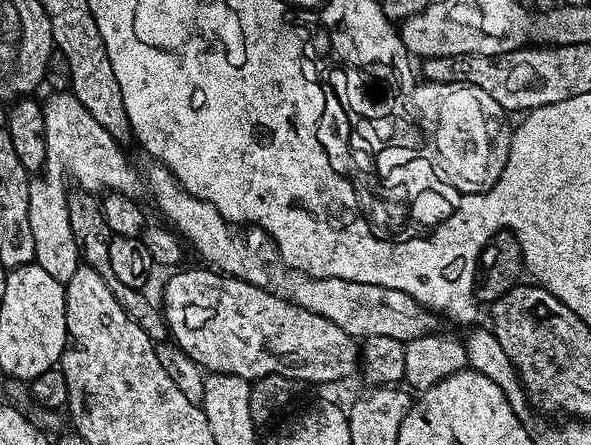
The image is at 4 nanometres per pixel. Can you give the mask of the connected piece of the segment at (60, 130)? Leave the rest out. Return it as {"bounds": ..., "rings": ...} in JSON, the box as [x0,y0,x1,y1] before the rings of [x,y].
{"bounds":[28,91,144,283],"rings":[[[56,91],[51,94],[52,98],[49,101],[43,102],[44,106],[44,122],[46,123],[46,163],[44,164],[42,175],[37,176],[35,180],[28,186],[28,194],[30,195],[30,231],[34,234],[34,255],[36,256],[35,264],[42,267],[42,271],[47,271],[53,279],[58,279],[67,283],[70,275],[74,275],[74,271],[82,264],[80,255],[80,248],[76,245],[74,239],[74,231],[70,231],[70,215],[68,214],[68,195],[70,192],[70,184],[68,185],[68,177],[73,177],[76,180],[75,184],[79,188],[89,191],[111,191],[113,193],[127,193],[129,195],[136,195],[136,192],[143,187],[144,181],[140,178],[138,170],[132,166],[130,158],[124,154],[125,146],[121,142],[114,139],[114,135],[110,135],[110,131],[106,131],[106,127],[102,127],[102,123],[98,123],[98,119],[94,119],[94,115],[90,115],[90,111],[86,111],[86,107],[82,107],[82,103],[78,103],[78,99],[71,91]]]}

